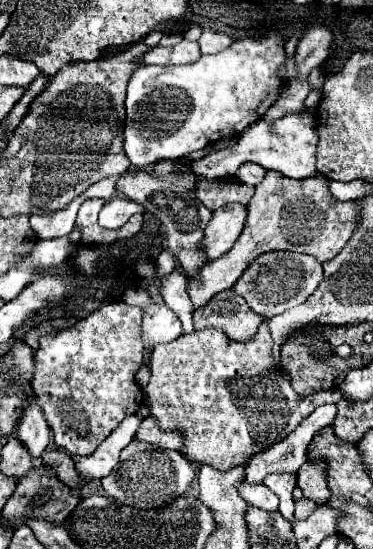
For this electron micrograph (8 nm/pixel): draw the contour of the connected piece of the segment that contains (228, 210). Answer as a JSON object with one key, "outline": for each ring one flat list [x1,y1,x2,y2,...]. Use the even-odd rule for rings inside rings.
{"outline":[[238,203,214,211,208,229,204,229,204,239,202,239,202,249,208,261,222,257,232,247,232,243,238,239,240,231,244,229,246,213,248,213,246,207]]}

